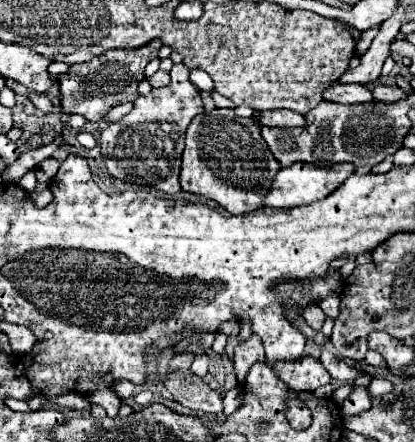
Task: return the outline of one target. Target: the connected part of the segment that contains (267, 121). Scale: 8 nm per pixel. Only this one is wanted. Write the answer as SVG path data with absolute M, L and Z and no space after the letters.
M266 110L258 114L258 124L260 126L278 126L278 128L292 128L292 126L300 126L306 124L304 116L298 112L290 112L290 110Z

